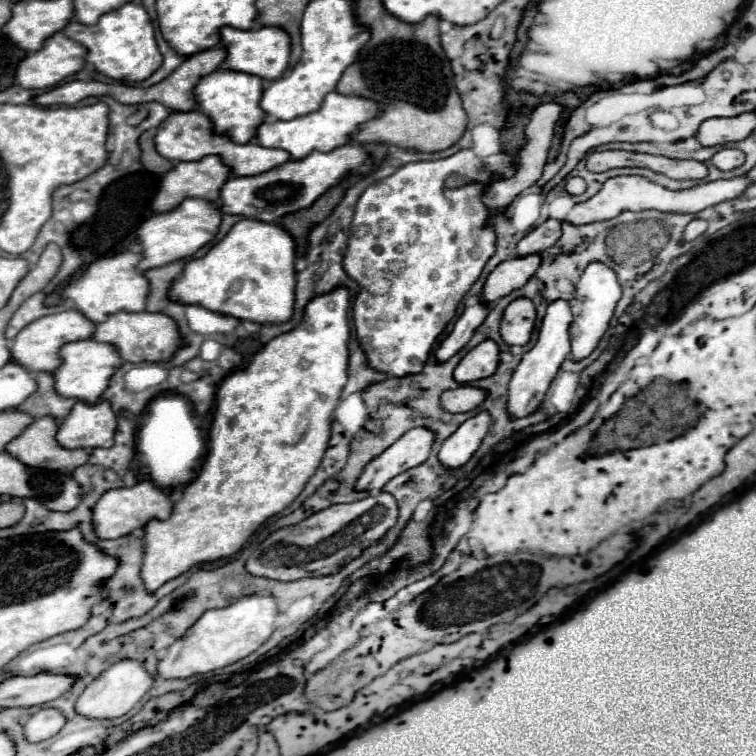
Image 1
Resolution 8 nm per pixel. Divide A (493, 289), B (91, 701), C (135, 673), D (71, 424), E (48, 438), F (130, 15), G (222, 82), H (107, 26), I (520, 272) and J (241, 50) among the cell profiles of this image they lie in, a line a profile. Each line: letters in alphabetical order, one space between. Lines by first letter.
A I
B C
D
E
F H
G
J

